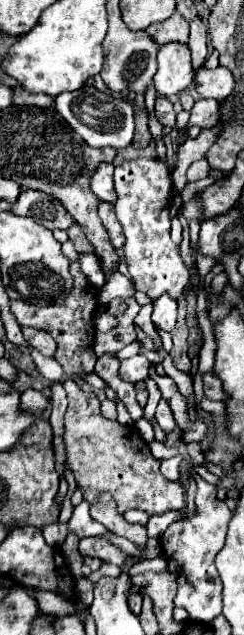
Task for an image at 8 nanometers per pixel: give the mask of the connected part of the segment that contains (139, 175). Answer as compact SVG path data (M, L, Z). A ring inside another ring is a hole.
M125 160L115 168L115 212L125 234L125 258L129 264L129 274L137 290L145 292L151 300L161 294L179 298L189 282L189 272L179 256L179 246L171 240L171 178L167 166L161 160Z

